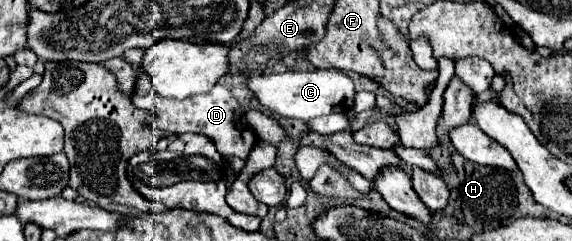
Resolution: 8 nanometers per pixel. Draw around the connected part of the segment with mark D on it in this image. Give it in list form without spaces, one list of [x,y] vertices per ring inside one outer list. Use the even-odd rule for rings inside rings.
[[[140,64],[134,66],[134,70],[140,82],[136,82],[136,90],[132,90],[132,102],[140,110],[152,110],[156,114],[154,126],[158,130],[166,130],[170,134],[184,134],[184,132],[204,134],[216,142],[216,148],[224,158],[228,156],[240,156],[244,160],[248,158],[252,146],[256,144],[256,134],[244,124],[244,112],[228,88],[216,84],[210,92],[194,94],[192,98],[184,98],[184,100],[160,98],[160,94],[156,94],[156,90],[152,90],[152,84],[148,82],[148,74],[140,70]]]

